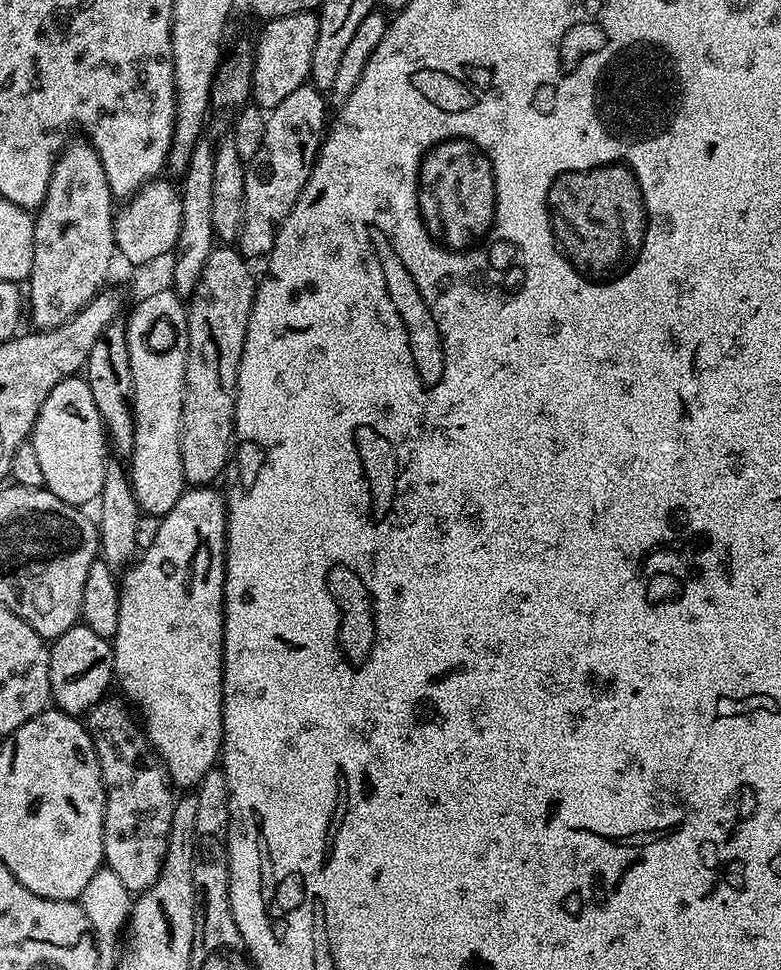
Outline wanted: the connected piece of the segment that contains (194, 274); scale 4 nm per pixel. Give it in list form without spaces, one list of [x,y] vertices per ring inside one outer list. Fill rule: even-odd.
[[[202,138],[194,146],[190,154],[190,162],[182,173],[178,191],[182,202],[182,230],[178,234],[178,242],[174,249],[176,261],[172,264],[171,287],[181,298],[191,297],[196,288],[198,278],[202,274],[202,266],[206,266],[206,258],[210,258],[217,234],[212,222],[214,207],[214,144],[208,138]]]

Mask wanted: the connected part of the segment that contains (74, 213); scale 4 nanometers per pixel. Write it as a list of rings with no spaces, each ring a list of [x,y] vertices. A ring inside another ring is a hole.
[[[87,142],[69,143],[56,157],[46,198],[34,216],[34,266],[26,281],[26,312],[29,317],[32,315],[33,329],[57,328],[67,324],[109,283],[112,259],[118,256],[112,203],[114,197],[106,178],[106,170],[102,166],[102,158]]]

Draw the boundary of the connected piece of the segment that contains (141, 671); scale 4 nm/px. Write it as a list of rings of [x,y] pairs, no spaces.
[[[212,486],[189,487],[174,502],[174,510],[160,517],[158,538],[139,553],[138,559],[123,573],[119,581],[120,605],[118,606],[118,630],[114,637],[112,657],[116,663],[114,680],[119,691],[133,705],[140,704],[139,715],[152,747],[168,769],[168,778],[180,790],[192,790],[199,785],[200,779],[212,768],[217,767],[220,753],[224,747],[224,719],[222,718],[222,682],[224,681],[224,559],[226,558],[226,530],[228,529],[228,506],[223,491],[215,492]]]

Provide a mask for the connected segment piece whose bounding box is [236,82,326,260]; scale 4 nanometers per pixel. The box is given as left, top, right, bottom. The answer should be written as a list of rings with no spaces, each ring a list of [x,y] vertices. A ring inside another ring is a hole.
[[[306,82],[267,113],[262,146],[258,146],[258,154],[247,161],[244,169],[244,218],[236,246],[245,259],[262,258],[272,251],[279,224],[288,217],[310,178],[326,135],[324,100],[326,104],[325,93]]]

